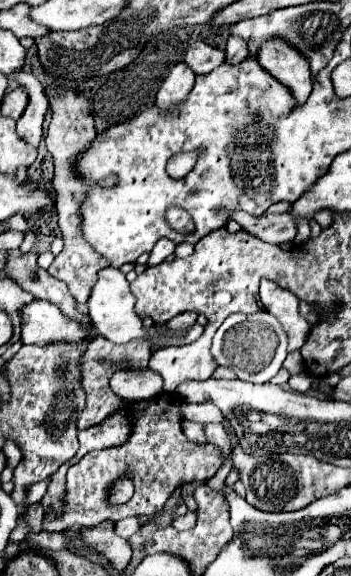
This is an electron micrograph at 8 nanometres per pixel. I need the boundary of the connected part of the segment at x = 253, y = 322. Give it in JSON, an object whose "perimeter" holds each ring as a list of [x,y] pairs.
{"perimeter":[[[267,310],[255,314],[231,314],[215,332],[211,354],[219,366],[227,366],[239,380],[265,384],[281,368],[287,352],[287,336],[275,316]]]}

